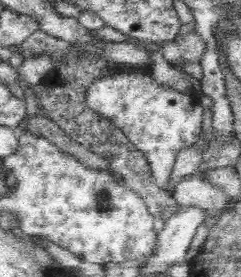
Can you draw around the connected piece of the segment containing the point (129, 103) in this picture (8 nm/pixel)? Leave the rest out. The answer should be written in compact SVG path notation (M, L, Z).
M146 71L109 76L106 82L92 84L88 88L87 104L114 123L148 160L153 182L163 193L170 190L170 176L177 154L195 144L200 138L203 124L203 108L199 102L175 90L160 88Z

